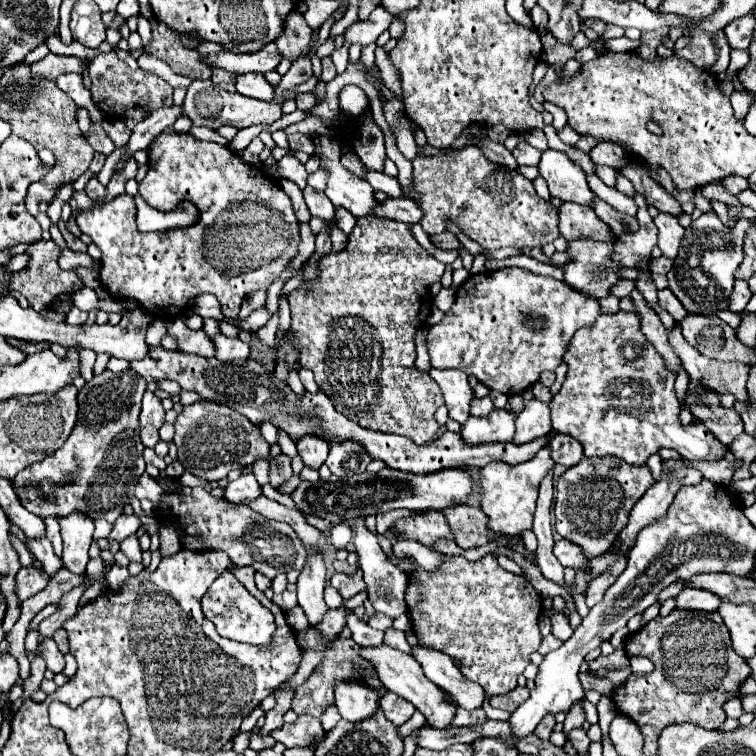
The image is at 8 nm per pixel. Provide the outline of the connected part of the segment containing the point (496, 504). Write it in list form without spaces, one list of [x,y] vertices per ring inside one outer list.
[[[547,446],[541,448],[541,452],[537,452],[537,456],[533,460],[519,464],[519,466],[487,464],[481,470],[481,478],[479,478],[479,488],[481,488],[479,504],[487,516],[487,528],[491,532],[497,532],[503,536],[521,536],[525,530],[531,530],[539,482],[543,480],[545,472],[549,472],[551,468],[553,468],[553,460],[549,456]]]

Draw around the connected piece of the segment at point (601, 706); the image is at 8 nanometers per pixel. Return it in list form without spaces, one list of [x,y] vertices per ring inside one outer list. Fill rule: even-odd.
[[[602,696],[602,699],[597,704],[599,716],[598,724],[601,728],[603,736],[609,736],[610,723],[616,716],[617,712],[610,697]]]

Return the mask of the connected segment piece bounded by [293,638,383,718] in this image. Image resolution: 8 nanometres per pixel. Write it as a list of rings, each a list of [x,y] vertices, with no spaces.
[[[337,638],[325,652],[321,664],[313,670],[313,674],[297,688],[297,696],[293,698],[293,710],[297,714],[309,714],[309,716],[315,716],[319,718],[325,708],[329,704],[333,704],[333,688],[331,688],[331,682],[333,680],[361,680],[365,684],[369,684],[371,688],[375,690],[381,690],[383,684],[377,680],[377,674],[373,672],[373,668],[369,668],[369,664],[365,664],[359,656],[359,650],[361,646],[355,644],[351,638]]]

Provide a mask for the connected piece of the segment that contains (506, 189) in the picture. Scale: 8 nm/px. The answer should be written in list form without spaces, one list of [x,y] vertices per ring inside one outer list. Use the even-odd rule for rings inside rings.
[[[469,146],[451,154],[437,154],[431,158],[415,156],[411,160],[413,164],[413,186],[407,190],[403,188],[405,198],[411,198],[417,202],[417,206],[423,212],[421,228],[427,234],[443,232],[445,220],[455,222],[473,242],[477,242],[481,248],[501,248],[501,246],[543,246],[553,242],[559,236],[559,208],[555,208],[551,202],[541,200],[537,192],[533,192],[531,180],[527,180],[517,170],[509,170],[505,166],[489,162],[479,148]]]

